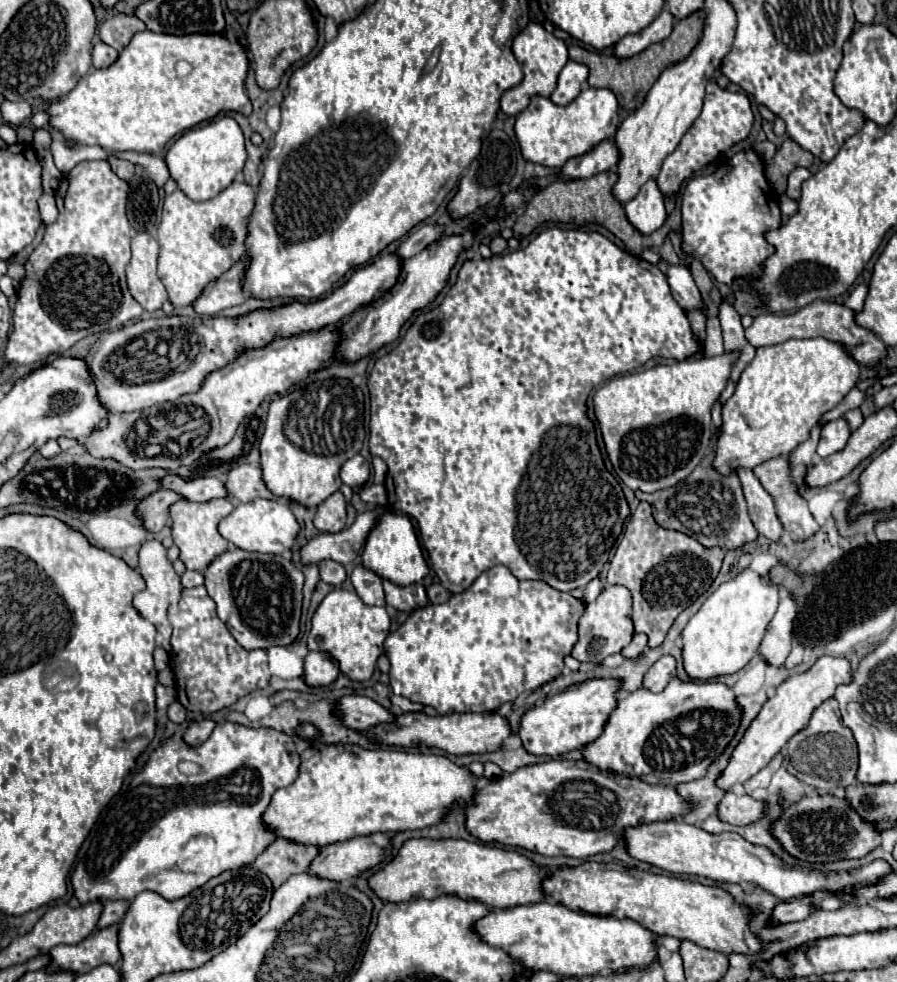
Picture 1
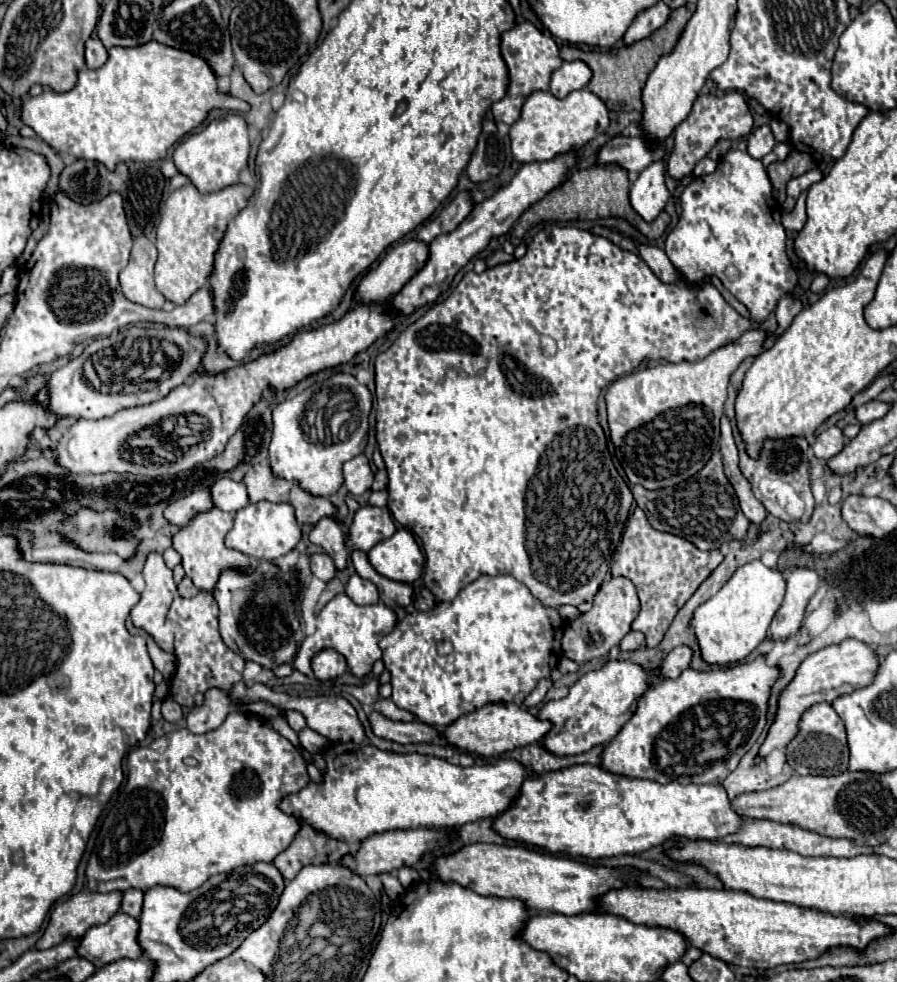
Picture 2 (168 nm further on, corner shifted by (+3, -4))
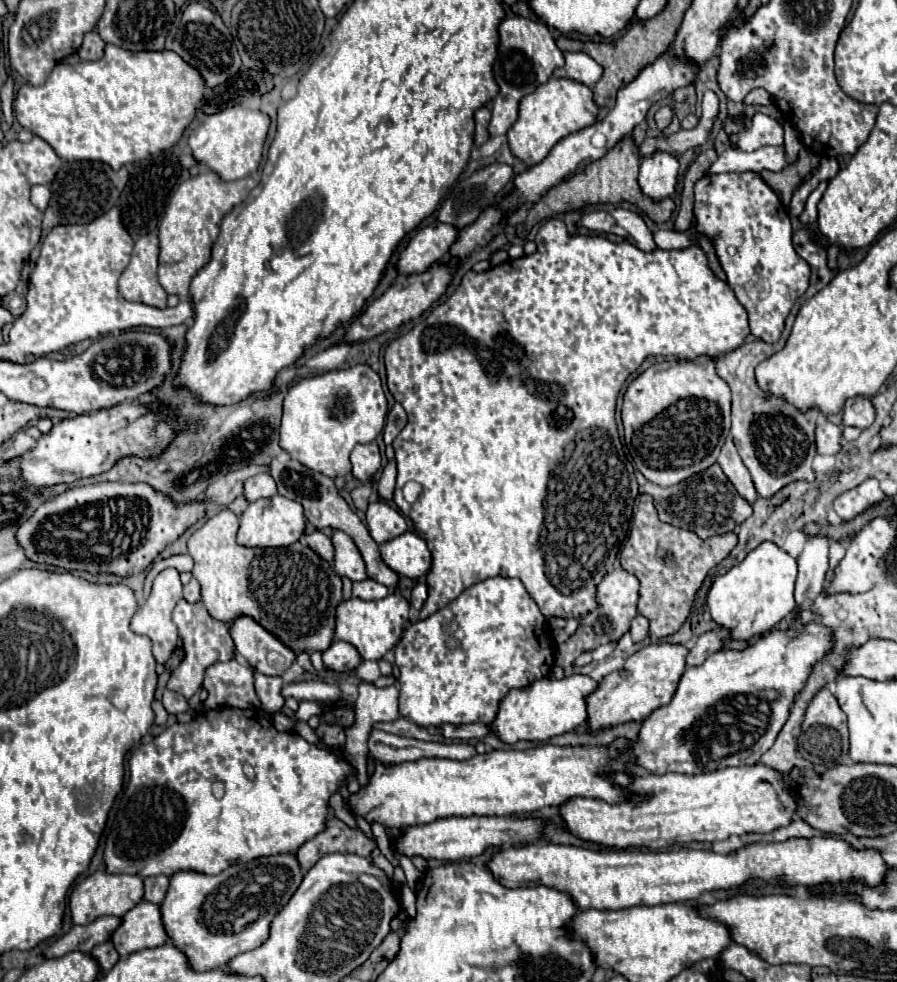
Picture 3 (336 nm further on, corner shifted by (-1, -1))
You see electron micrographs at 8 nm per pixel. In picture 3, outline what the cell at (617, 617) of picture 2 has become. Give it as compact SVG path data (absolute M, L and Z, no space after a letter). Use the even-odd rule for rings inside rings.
M622 568L612 570L598 584L598 588L596 588L596 600L598 600L598 608L594 612L590 612L588 616L584 616L580 620L580 624L578 624L578 630L562 646L556 648L556 656L554 656L556 666L568 670L582 652L594 650L594 648L598 648L598 646L602 646L606 642L612 642L612 640L620 640L628 632L630 622L636 616L638 578L634 574L622 570Z

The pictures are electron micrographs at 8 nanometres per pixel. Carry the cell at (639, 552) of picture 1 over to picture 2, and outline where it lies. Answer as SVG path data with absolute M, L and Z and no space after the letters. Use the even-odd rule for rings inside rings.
M638 507L634 509L622 533L620 547L614 555L612 577L620 575L634 583L640 599L640 613L632 623L632 629L646 635L648 647L656 647L662 641L680 607L696 593L696 589L710 577L710 573L722 563L722 559L724 555L720 553L720 549L700 551L686 539L652 529L646 513Z

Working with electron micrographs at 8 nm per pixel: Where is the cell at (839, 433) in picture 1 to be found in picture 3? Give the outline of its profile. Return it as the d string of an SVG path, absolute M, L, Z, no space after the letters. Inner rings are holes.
M824 420L816 426L816 448L818 454L838 454L842 440L842 428Z

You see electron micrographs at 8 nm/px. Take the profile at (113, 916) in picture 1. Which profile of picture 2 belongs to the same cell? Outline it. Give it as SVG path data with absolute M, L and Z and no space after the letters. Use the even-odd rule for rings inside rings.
M124 891L122 893L122 905L120 911L130 915L130 917L138 917L140 915L140 907L142 907L142 891Z

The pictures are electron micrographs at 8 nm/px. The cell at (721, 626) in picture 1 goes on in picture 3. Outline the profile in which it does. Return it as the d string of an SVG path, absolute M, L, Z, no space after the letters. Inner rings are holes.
M762 542L748 556L732 566L726 574L718 576L708 592L708 608L712 618L732 632L736 640L748 640L752 636L772 630L794 608L794 582L796 560L774 542Z

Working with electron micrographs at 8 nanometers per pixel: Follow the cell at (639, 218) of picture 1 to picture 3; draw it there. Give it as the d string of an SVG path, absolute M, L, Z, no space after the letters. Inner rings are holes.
M656 150L642 158L638 184L642 192L654 200L674 194L678 178L678 158L670 152Z

